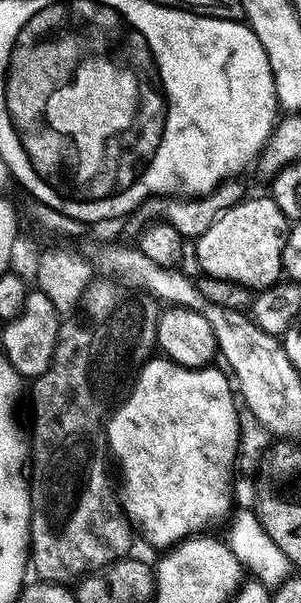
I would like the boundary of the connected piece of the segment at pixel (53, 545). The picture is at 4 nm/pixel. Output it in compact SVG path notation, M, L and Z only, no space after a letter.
M96 278L88 284L84 291L84 296L80 299L79 307L60 325L60 341L56 344L54 358L50 362L50 366L41 376L35 377L35 379L31 381L32 428L36 433L31 433L30 436L30 487L32 490L32 521L30 522L30 538L32 539L32 543L30 545L30 568L31 571L34 570L40 575L37 577L39 577L41 581L49 584L63 584L68 586L91 573L107 568L109 564L114 563L116 560L125 559L125 557L131 553L128 551L132 548L132 536L134 540L134 529L128 517L124 514L124 505L120 502L117 489L114 487L114 484L112 488L112 480L108 477L110 449L108 447L106 417L109 415L113 405L125 395L126 389L133 383L134 369L137 366L144 365L147 360L153 359L154 353L158 348L156 335L158 334L158 322L160 321L162 308L152 296L145 294L143 291L133 290L132 288L117 282L115 279L112 280L98 280L98 278Z

